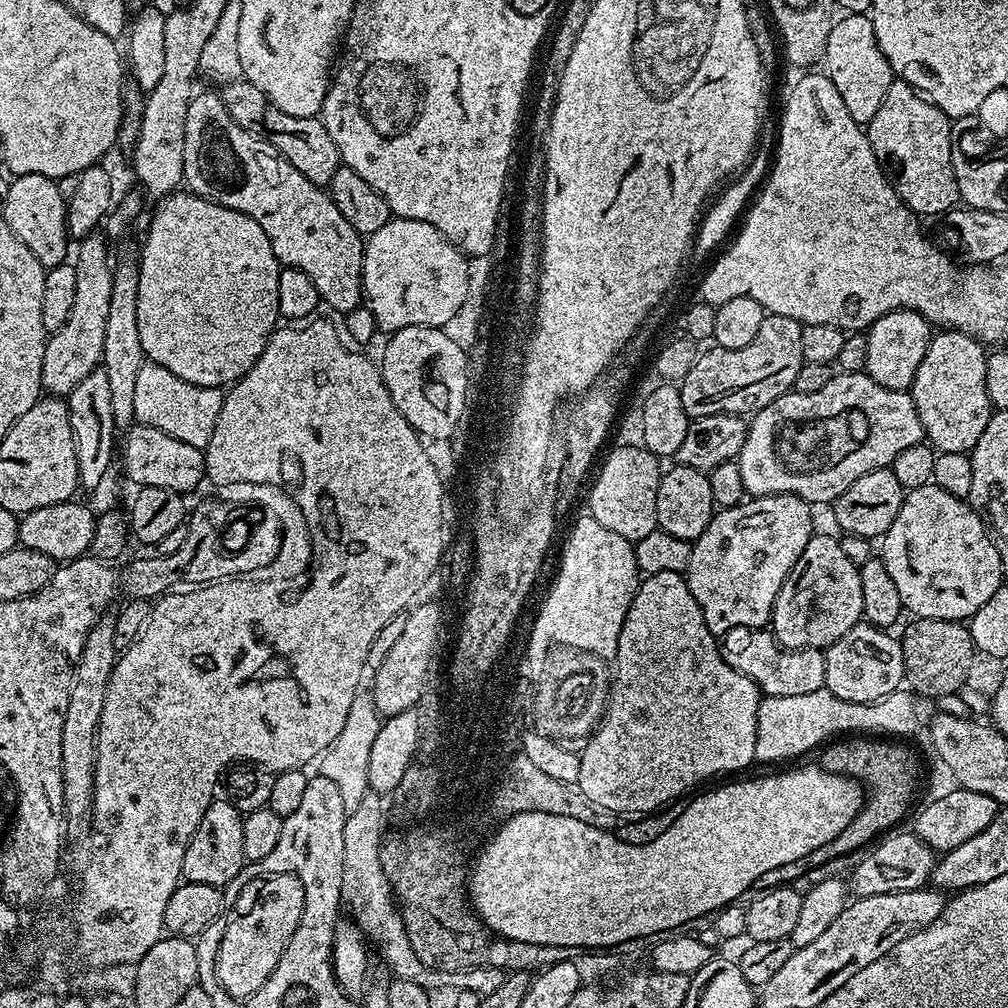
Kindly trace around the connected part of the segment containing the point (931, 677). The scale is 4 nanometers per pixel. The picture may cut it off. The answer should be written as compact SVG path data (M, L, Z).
M912 618L904 628L904 636L899 637L904 663L904 684L917 697L957 695L964 684L969 683L972 659L978 653L967 623L942 618Z

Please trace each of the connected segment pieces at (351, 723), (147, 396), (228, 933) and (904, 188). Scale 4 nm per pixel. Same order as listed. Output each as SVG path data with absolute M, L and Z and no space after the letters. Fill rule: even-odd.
M356 695L354 702L350 702L350 714L346 714L342 734L338 734L338 738L334 738L334 742L330 742L330 746L326 746L326 750L320 753L315 761L315 771L321 776L330 778L330 782L338 786L342 802L350 810L356 808L362 797L370 791L368 786L370 746L374 746L374 738L378 738L381 723L381 714L374 706L371 695Z
M151 362L142 364L135 381L134 416L139 423L149 424L182 442L201 450L208 447L210 434L218 422L225 393L219 388L194 386Z
M275 870L257 875L257 880L252 880L248 888L252 891L252 901L245 912L240 912L228 925L223 925L220 933L220 945L216 951L216 980L236 1000L244 1000L252 996L264 985L266 978L274 974L274 966L282 958L298 922L302 918L302 906L304 905L304 891L302 882L293 872L277 872Z
M893 79L886 98L882 98L882 106L878 106L878 114L866 125L866 131L870 150L874 150L884 177L899 194L900 201L917 217L940 216L961 203L952 165L953 121L906 81Z

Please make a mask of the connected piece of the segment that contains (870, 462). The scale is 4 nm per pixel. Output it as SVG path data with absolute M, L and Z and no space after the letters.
M865 371L840 372L833 375L832 380L826 382L826 386L822 386L822 390L817 390L815 394L802 394L795 390L782 394L778 398L774 398L774 402L770 402L765 408L759 409L747 421L747 426L746 442L742 442L742 450L735 459L736 465L740 468L740 485L744 487L745 493L752 498L794 494L813 506L819 506L819 504L831 505L846 490L850 490L850 486L854 486L854 482L858 482L858 478L862 478L862 474L870 474L870 470L891 466L894 458L898 458L898 454L902 454L902 450L921 443L925 439L922 418L918 418L918 410L912 401L911 391L899 392L898 390L890 390L886 386L878 386L878 382L874 382L874 378L870 378Z

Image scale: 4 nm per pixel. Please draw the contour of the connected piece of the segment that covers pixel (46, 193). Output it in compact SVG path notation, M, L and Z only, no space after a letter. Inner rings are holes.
M26 174L15 177L11 182L13 184L4 192L3 223L8 224L18 238L22 238L30 254L38 258L45 270L65 263L70 256L68 206L59 194L56 180L42 174Z

